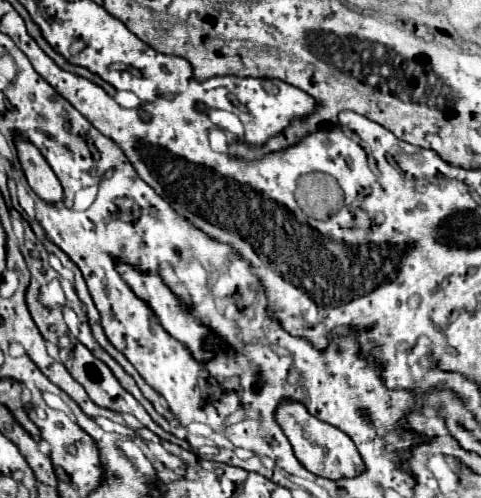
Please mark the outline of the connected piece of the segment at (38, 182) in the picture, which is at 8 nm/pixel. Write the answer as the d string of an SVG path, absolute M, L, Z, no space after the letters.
M17 138L15 144L19 150L19 162L23 166L23 172L25 172L25 178L29 182L31 190L47 204L61 202L63 186L57 180L51 166L47 166L47 160L39 154L39 150L35 150L35 146L31 146L31 142Z

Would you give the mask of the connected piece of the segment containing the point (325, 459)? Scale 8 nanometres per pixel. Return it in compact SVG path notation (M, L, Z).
M281 400L279 406L275 408L275 422L281 426L281 430L285 432L285 436L289 438L295 450L295 456L299 458L299 462L303 462L303 466L309 472L323 476L323 478L331 478L331 480L349 478L349 476L357 476L359 472L363 472L363 460L355 444L351 442L351 438L343 434L341 430L337 430L335 426L311 416L301 402Z

